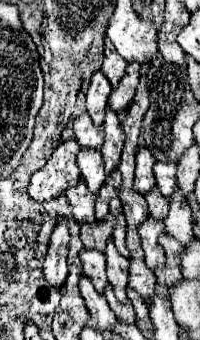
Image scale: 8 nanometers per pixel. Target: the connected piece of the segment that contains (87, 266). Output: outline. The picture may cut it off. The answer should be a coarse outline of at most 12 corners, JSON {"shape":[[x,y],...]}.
{"shape":[[82,250],[84,274],[104,294],[108,286],[106,256],[98,250]]}

